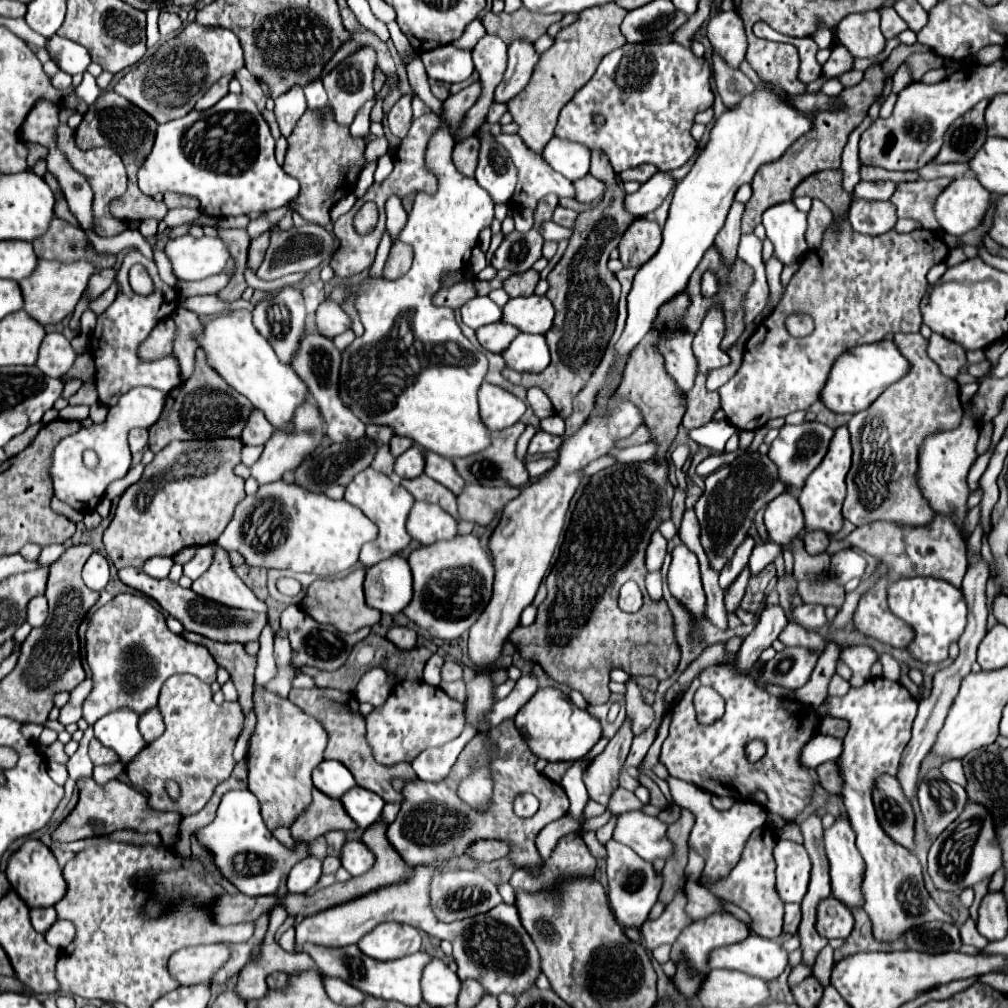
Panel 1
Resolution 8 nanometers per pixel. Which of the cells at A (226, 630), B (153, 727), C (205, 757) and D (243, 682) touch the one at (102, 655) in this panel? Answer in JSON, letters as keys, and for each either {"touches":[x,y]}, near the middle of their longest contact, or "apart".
{"A":{"touches":[152,601]},"B":{"touches":[147,709]},"C":{"touches":[181,673]},"D":{"touches":[203,646]}}

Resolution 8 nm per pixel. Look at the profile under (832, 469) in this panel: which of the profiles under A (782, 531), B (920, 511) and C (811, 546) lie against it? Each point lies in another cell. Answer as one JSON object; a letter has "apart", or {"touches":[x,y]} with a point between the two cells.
{"A":{"touches":[801,510]},"B":{"touches":[847,472]},"C":{"touches":[819,529]}}

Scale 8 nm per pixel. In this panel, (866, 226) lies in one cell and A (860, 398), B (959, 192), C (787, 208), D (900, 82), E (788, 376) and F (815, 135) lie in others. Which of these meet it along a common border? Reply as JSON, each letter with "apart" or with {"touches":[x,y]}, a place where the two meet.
{"A":"apart","B":"apart","C":"apart","D":"apart","E":{"touches":[863,233]},"F":"apart"}

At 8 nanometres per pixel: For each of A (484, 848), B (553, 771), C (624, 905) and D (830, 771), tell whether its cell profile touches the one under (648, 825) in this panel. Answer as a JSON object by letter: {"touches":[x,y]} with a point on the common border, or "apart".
{"A":"apart","B":"apart","C":{"touches":[632,849]},"D":"apart"}

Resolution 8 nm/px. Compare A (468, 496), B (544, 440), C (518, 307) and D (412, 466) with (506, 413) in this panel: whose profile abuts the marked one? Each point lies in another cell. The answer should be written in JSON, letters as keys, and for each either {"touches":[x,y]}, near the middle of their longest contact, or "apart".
{"A":"apart","B":"apart","C":"apart","D":"apart"}

